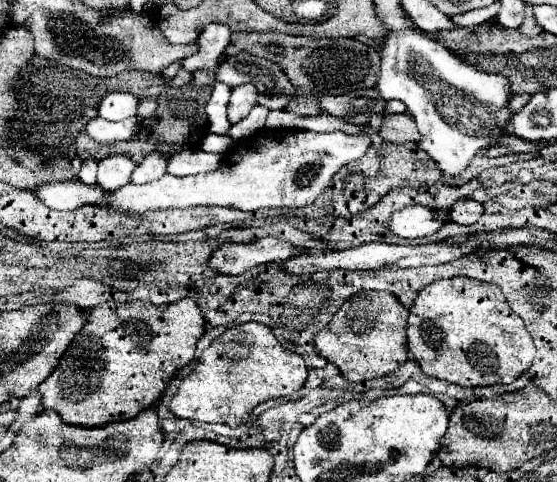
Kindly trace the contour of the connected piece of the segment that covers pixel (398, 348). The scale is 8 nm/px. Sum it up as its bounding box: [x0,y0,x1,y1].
[314,291,408,381]

